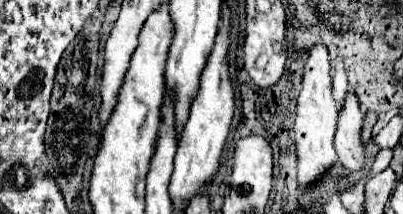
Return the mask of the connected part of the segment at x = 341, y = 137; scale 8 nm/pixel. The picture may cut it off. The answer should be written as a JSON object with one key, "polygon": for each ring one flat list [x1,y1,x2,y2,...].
{"polygon":[[351,89,345,95,345,101,339,109,337,119,337,131,335,131,335,149,339,155,339,161,345,169,357,171,363,167,363,143,361,143,361,123,363,113,359,109,357,93]]}

